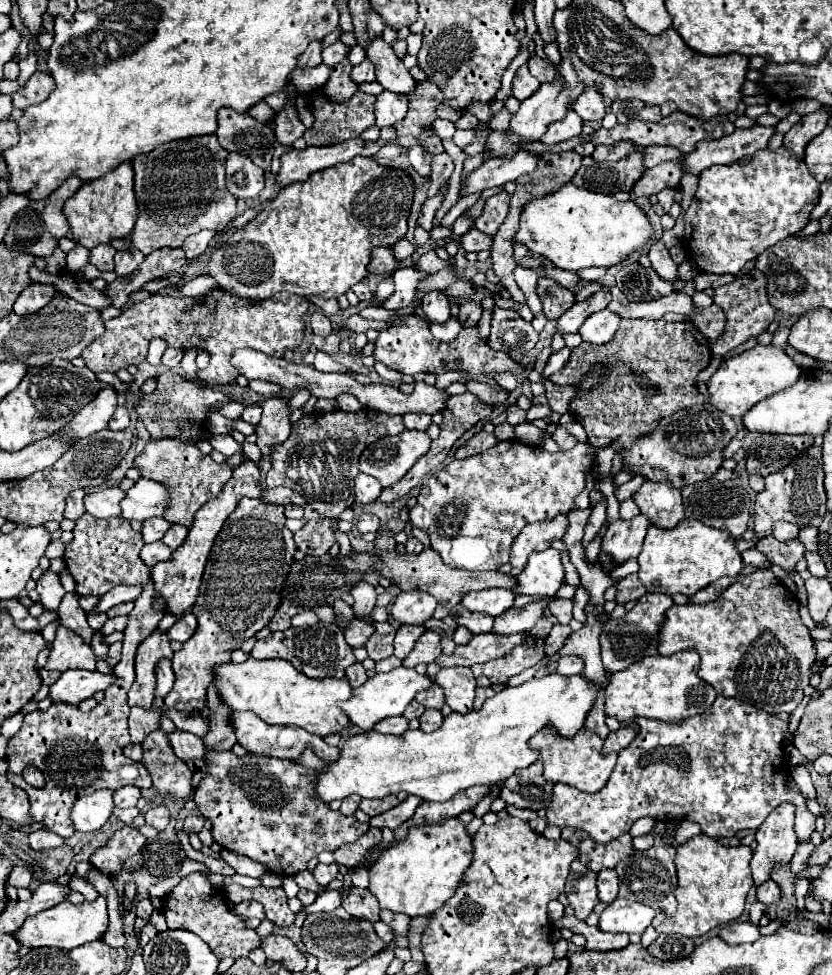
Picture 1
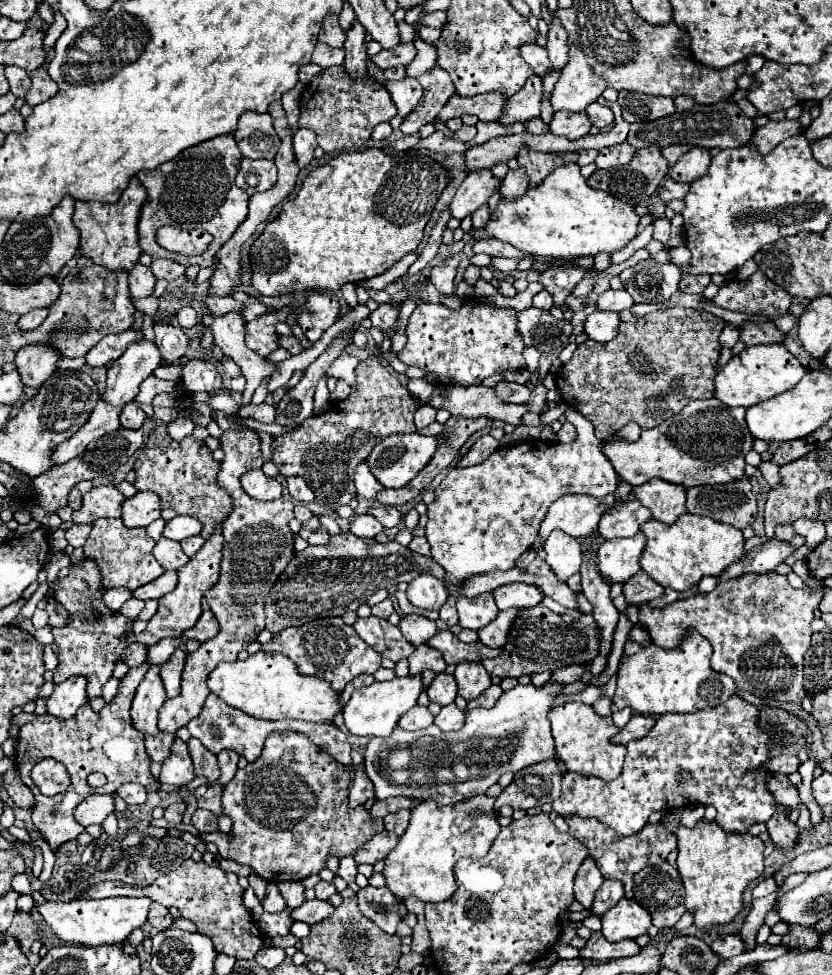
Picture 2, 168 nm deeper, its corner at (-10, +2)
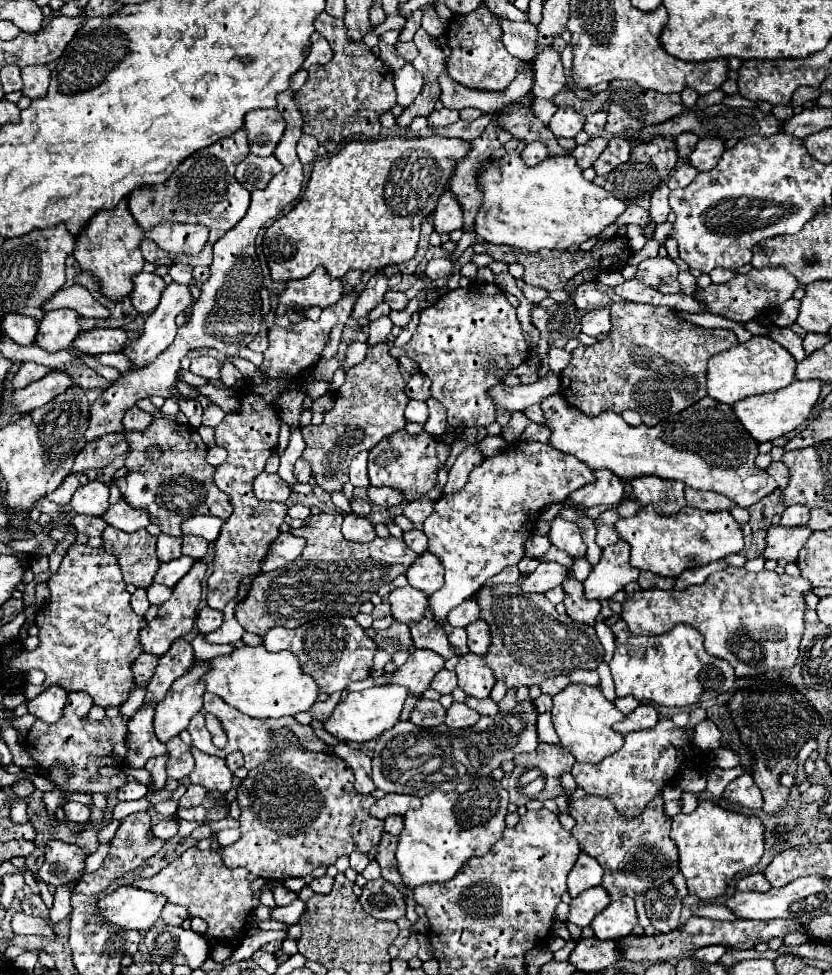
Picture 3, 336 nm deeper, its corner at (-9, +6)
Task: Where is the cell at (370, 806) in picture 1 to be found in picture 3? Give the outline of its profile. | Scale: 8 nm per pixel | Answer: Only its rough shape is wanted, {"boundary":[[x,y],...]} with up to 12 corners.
{"boundary":[[386,793],[370,807],[370,815],[386,819],[418,809],[420,799]]}

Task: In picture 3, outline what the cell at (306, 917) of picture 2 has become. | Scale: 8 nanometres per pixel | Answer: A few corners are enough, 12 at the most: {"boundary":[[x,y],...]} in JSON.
{"boundary":[[296,899],[286,907],[274,907],[272,919],[298,923],[306,903]]}

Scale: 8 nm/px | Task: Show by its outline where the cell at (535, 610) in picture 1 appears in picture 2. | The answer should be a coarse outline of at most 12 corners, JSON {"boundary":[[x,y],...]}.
{"boundary":[[517,609],[499,611],[497,619],[479,629],[487,647],[503,647]]}

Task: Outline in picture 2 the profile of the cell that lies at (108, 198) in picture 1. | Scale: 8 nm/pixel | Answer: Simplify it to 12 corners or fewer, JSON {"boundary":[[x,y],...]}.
{"boundary":[[131,179],[119,203],[75,203],[81,255],[129,271],[147,193]]}

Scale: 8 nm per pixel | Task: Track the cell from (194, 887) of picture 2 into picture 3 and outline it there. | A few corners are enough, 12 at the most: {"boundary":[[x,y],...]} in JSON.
{"boundary":[[184,851],[152,879],[128,885],[166,895],[208,923],[224,945],[254,909],[248,871],[220,853]]}

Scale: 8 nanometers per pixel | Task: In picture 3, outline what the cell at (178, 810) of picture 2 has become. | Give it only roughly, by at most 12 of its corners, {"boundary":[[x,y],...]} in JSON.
{"boundary":[[188,785],[180,797],[178,807],[202,805],[206,789]]}

